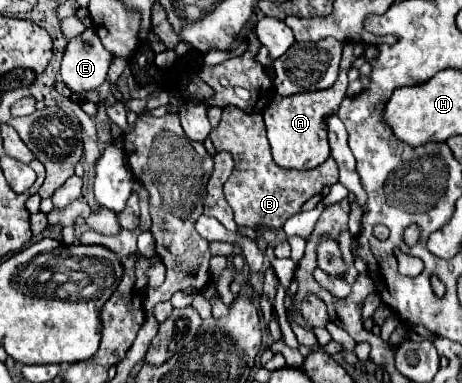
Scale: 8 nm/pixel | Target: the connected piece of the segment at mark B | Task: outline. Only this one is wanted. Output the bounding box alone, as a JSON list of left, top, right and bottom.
[210,106,338,230]

